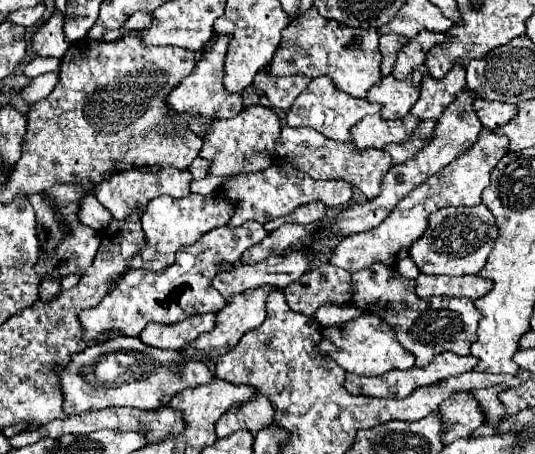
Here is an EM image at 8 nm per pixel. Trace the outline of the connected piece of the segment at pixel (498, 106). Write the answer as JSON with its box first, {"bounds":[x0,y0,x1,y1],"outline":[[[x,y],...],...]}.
{"bounds":[473,99,515,129],"outline":[[[475,99],[473,109],[475,109],[477,117],[481,119],[483,127],[487,127],[487,129],[503,127],[507,121],[511,121],[511,117],[515,117],[515,107],[507,105],[507,103]]]}

